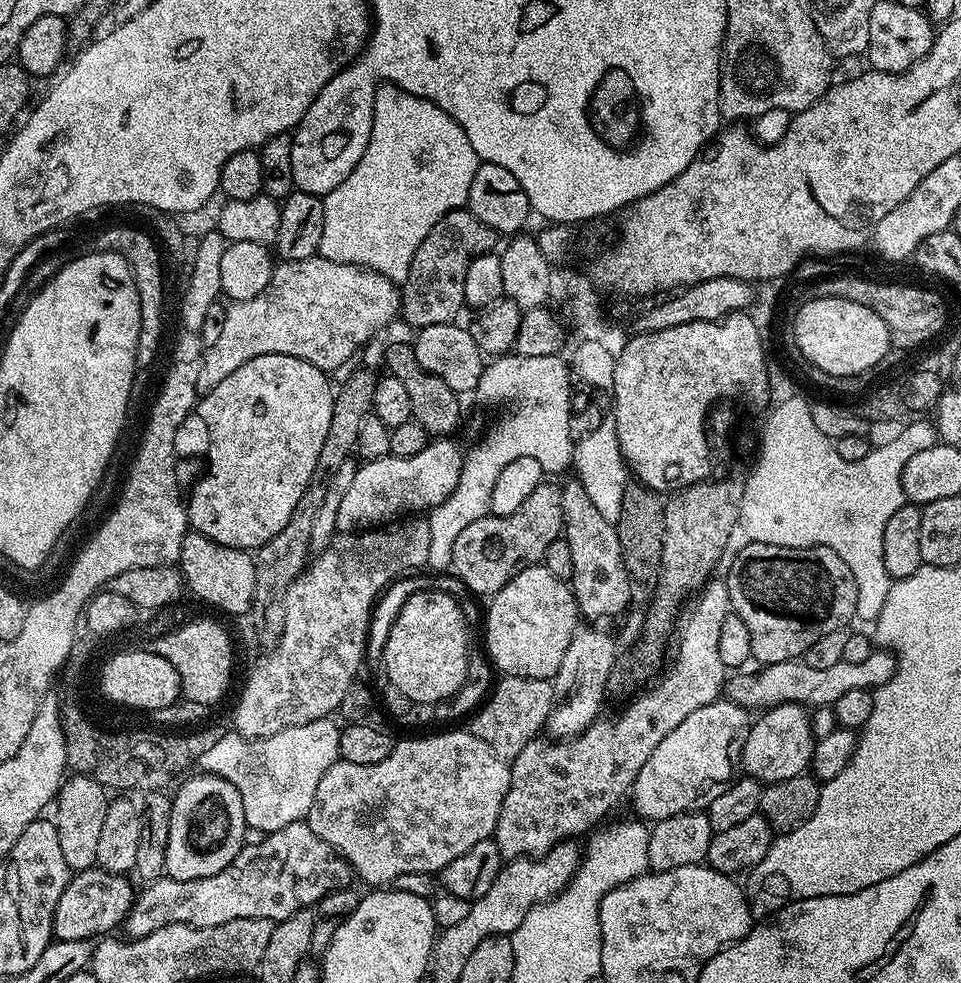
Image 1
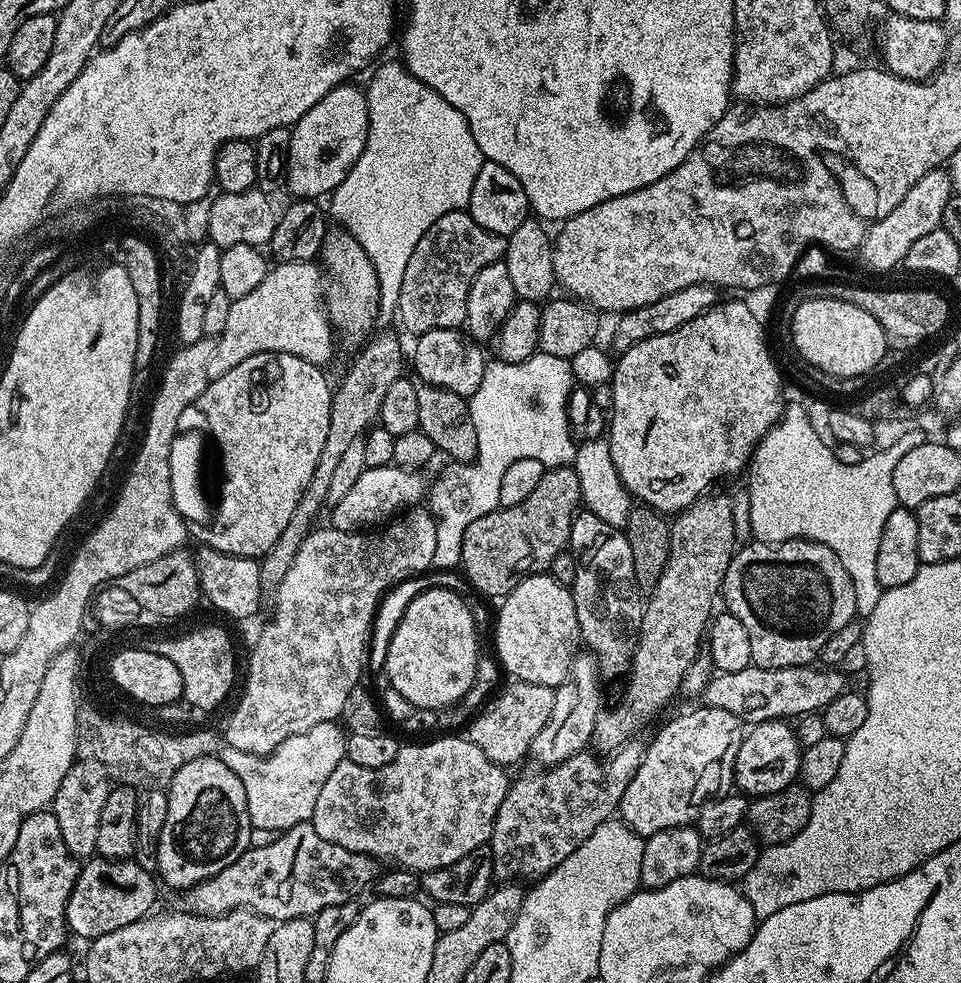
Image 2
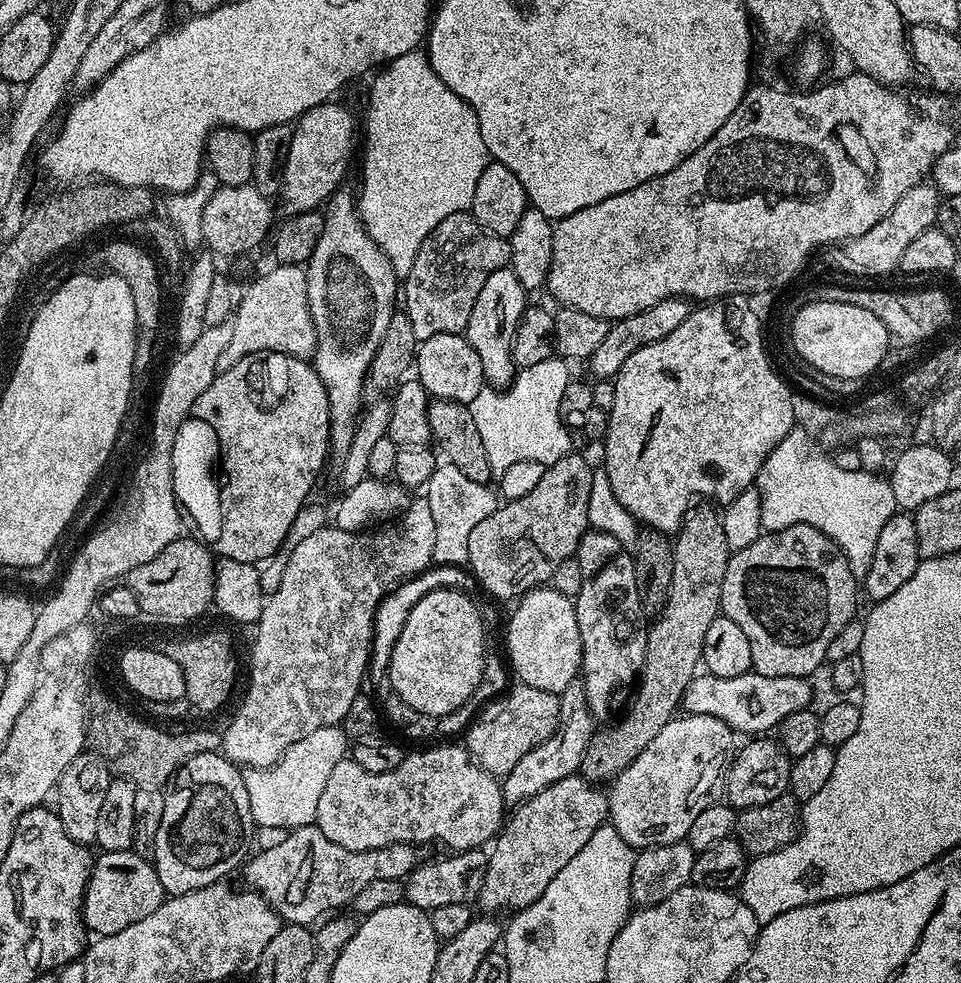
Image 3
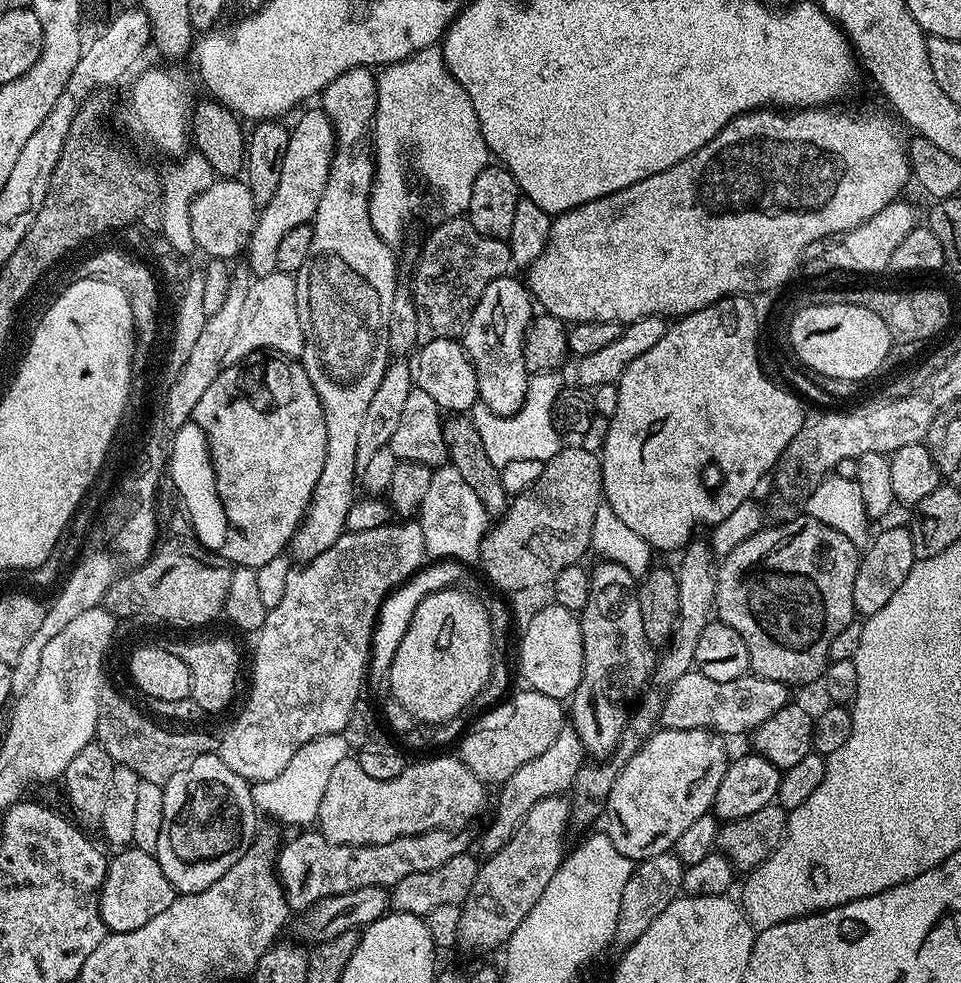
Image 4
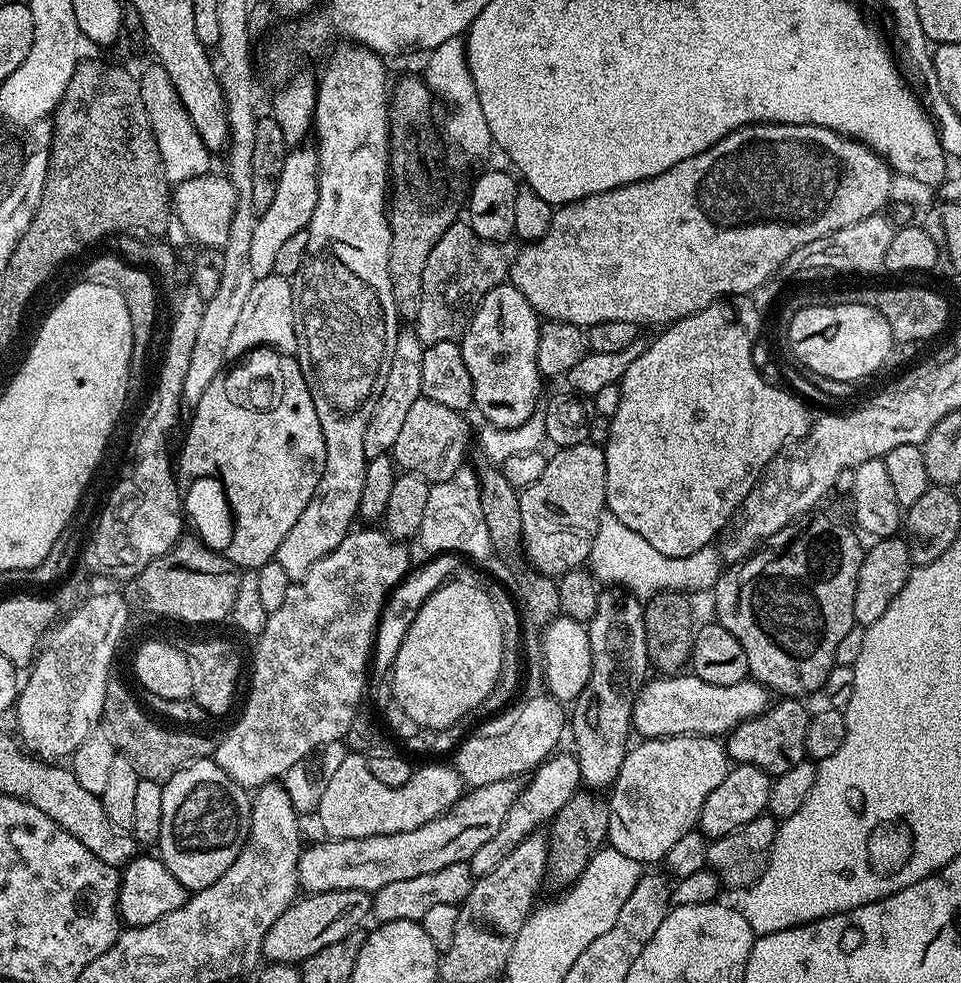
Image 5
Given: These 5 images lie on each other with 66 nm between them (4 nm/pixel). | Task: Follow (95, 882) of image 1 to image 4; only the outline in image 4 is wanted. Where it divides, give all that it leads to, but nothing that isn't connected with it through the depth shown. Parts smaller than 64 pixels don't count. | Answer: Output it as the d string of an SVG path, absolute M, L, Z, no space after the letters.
M129 846L119 849L115 855L116 857L113 855L108 861L108 869L100 887L100 917L109 933L129 932L136 930L138 926L146 926L146 922L150 922L150 918L162 914L162 910L166 910L166 906L170 906L176 901L178 893L176 887L170 882L170 878L166 878L166 874L162 874L162 866L156 861L153 853Z

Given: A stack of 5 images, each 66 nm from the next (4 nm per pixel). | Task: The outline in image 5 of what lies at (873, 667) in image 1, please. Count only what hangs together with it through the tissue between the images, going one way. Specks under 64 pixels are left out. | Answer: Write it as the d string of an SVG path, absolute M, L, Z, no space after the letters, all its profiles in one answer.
M664 674L649 679L632 701L632 727L640 738L662 736L723 737L755 716L761 716L770 707L770 693L764 685L751 678L734 682L734 686L714 686L702 682L694 674Z

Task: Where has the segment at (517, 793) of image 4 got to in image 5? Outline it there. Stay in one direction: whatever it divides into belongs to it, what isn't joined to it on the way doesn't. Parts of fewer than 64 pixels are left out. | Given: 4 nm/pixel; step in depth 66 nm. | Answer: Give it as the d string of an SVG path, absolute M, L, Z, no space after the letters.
M560 750L549 756L539 768L527 777L528 784L526 780L518 798L510 806L510 812L506 814L506 822L502 822L502 826L498 826L498 834L494 834L494 838L490 838L490 842L485 842L479 850L474 850L471 860L467 861L473 877L479 878L490 874L490 870L494 870L494 866L498 866L498 862L502 862L502 858L506 858L506 854L510 854L510 850L514 850L525 838L533 835L539 829L536 828L539 824L547 825L552 821L558 814L558 810L562 810L562 806L566 806L566 802L570 802L573 794L581 791L580 767L576 757L571 751L564 751Z

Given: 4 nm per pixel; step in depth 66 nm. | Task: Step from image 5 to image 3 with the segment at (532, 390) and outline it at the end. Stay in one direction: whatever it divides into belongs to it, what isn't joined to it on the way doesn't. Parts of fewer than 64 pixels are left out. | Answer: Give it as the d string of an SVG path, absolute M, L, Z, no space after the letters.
M510 267L494 270L490 278L486 278L486 286L478 294L478 302L474 302L474 310L470 314L466 333L470 346L482 361L484 379L493 388L505 389L512 382L518 369L512 361L512 343L518 322L524 316L526 307L526 291L522 282L515 277Z

